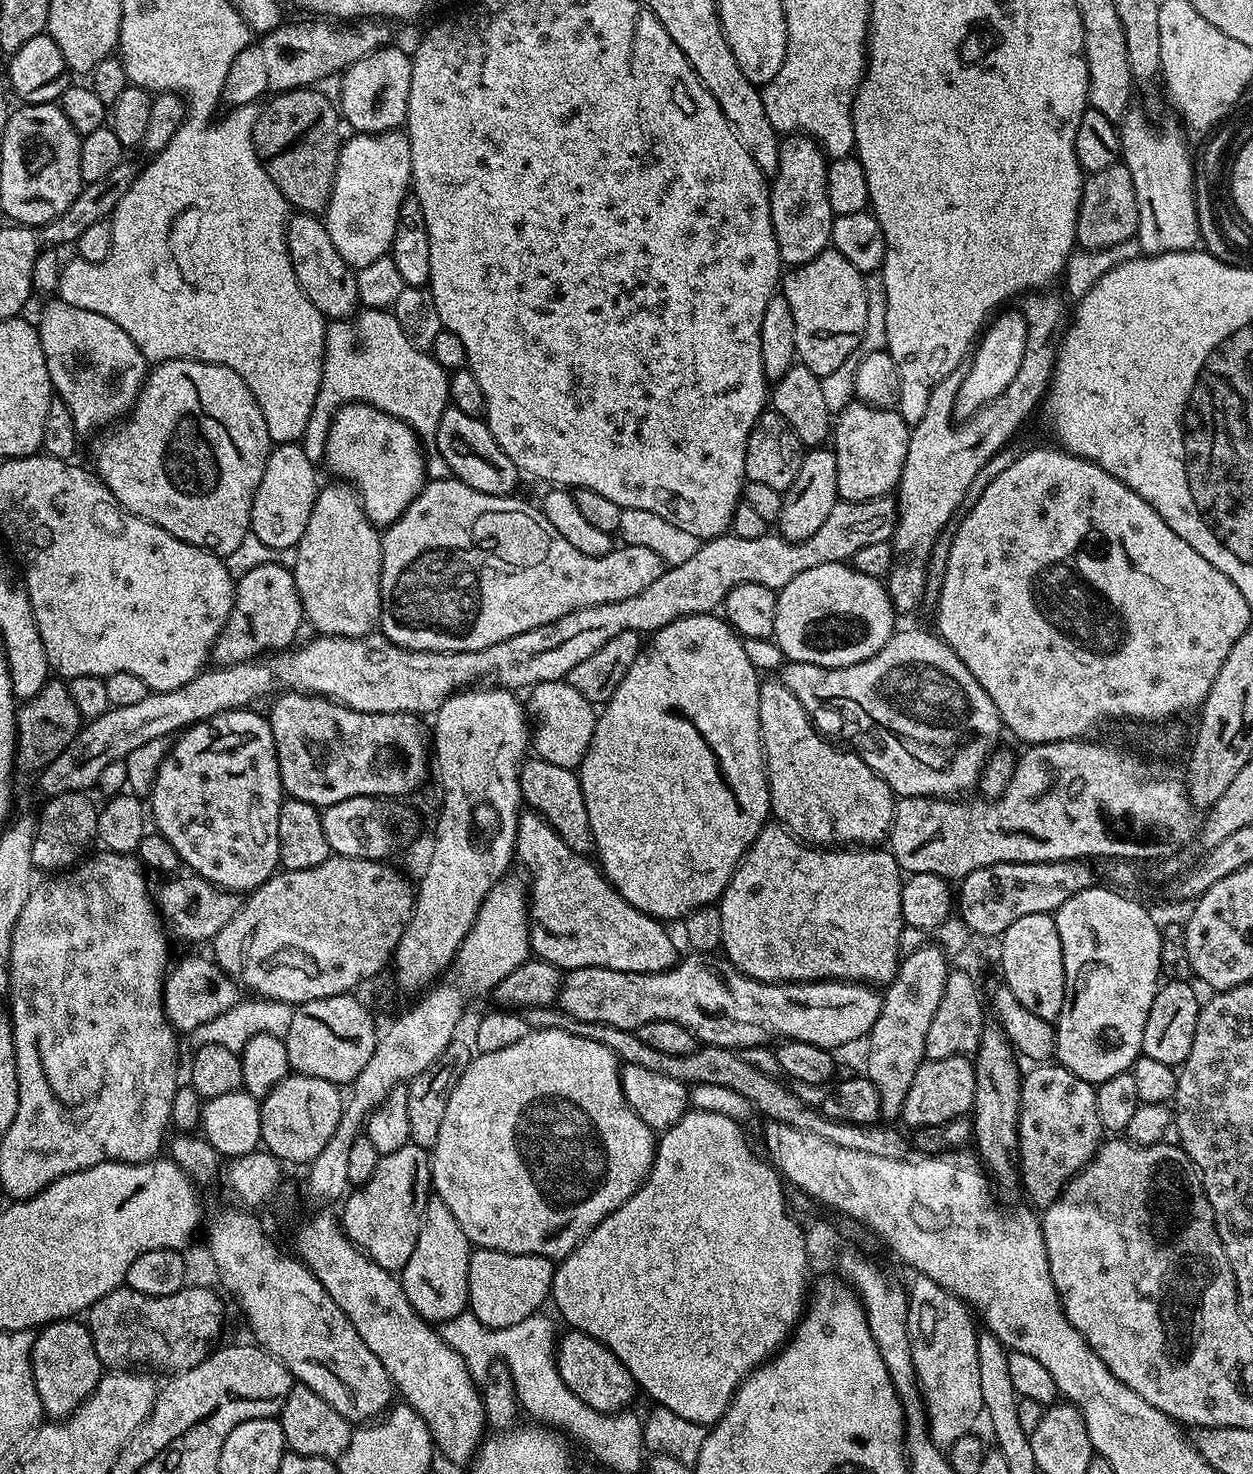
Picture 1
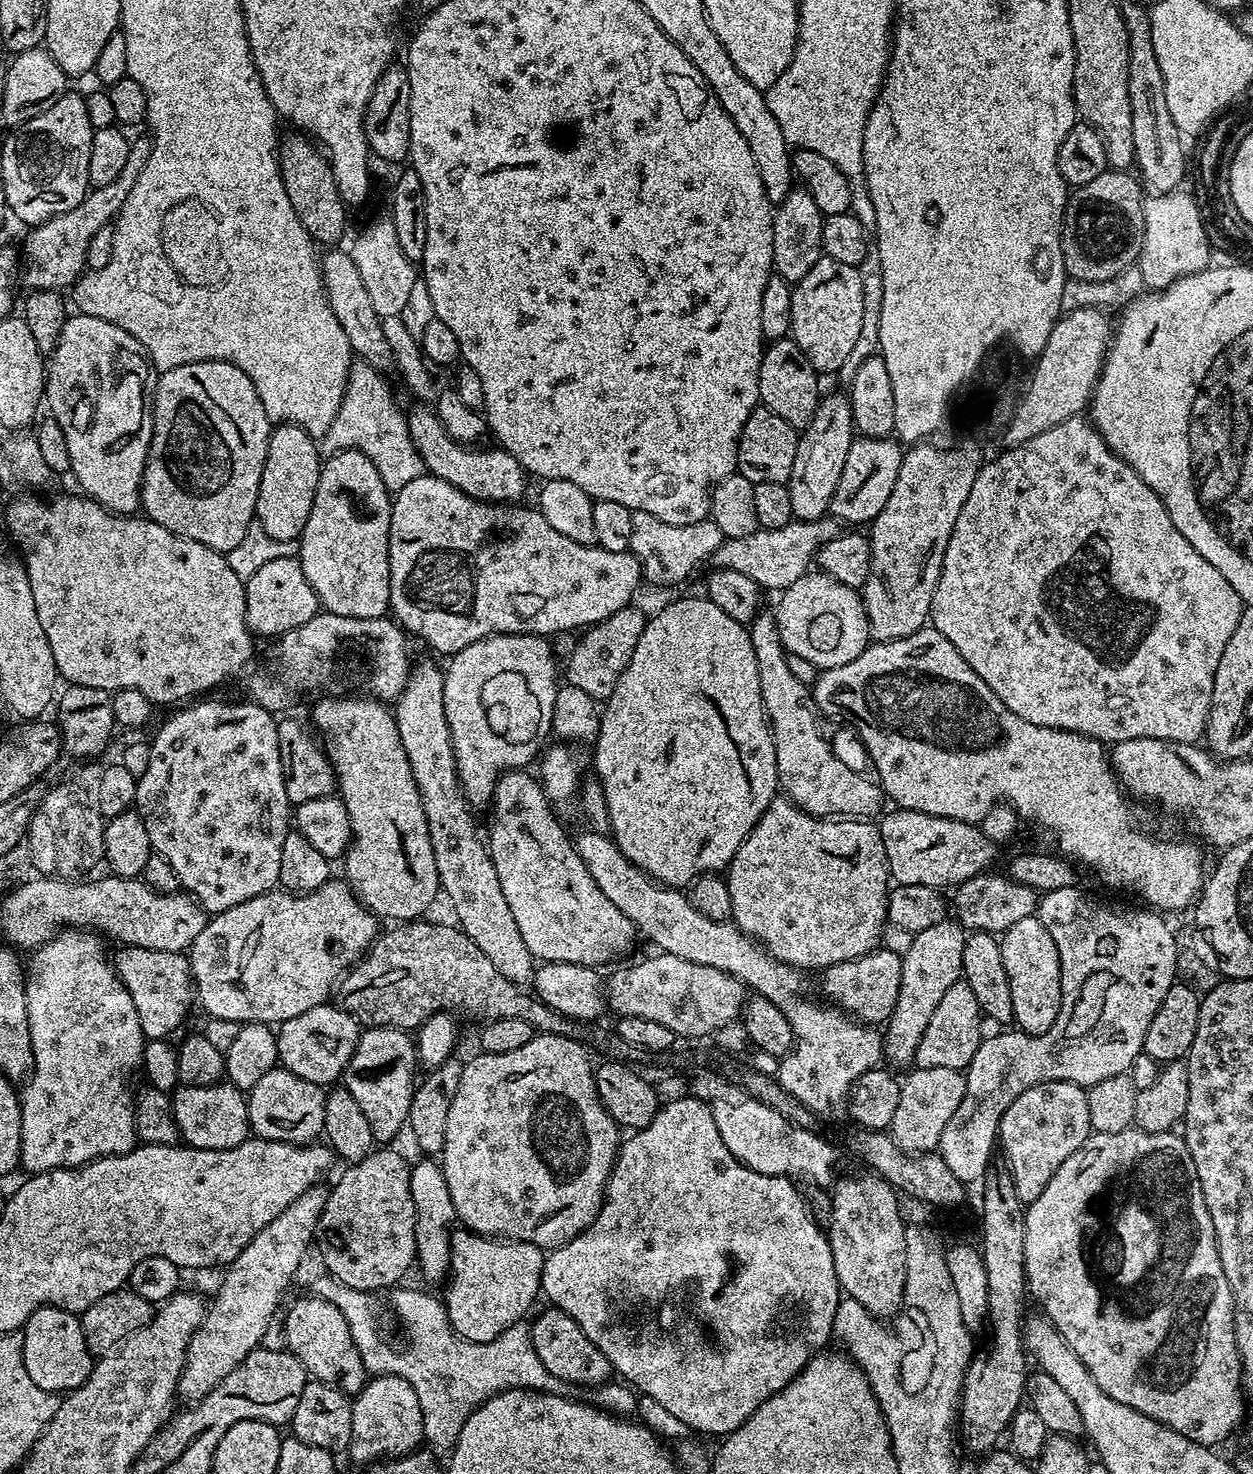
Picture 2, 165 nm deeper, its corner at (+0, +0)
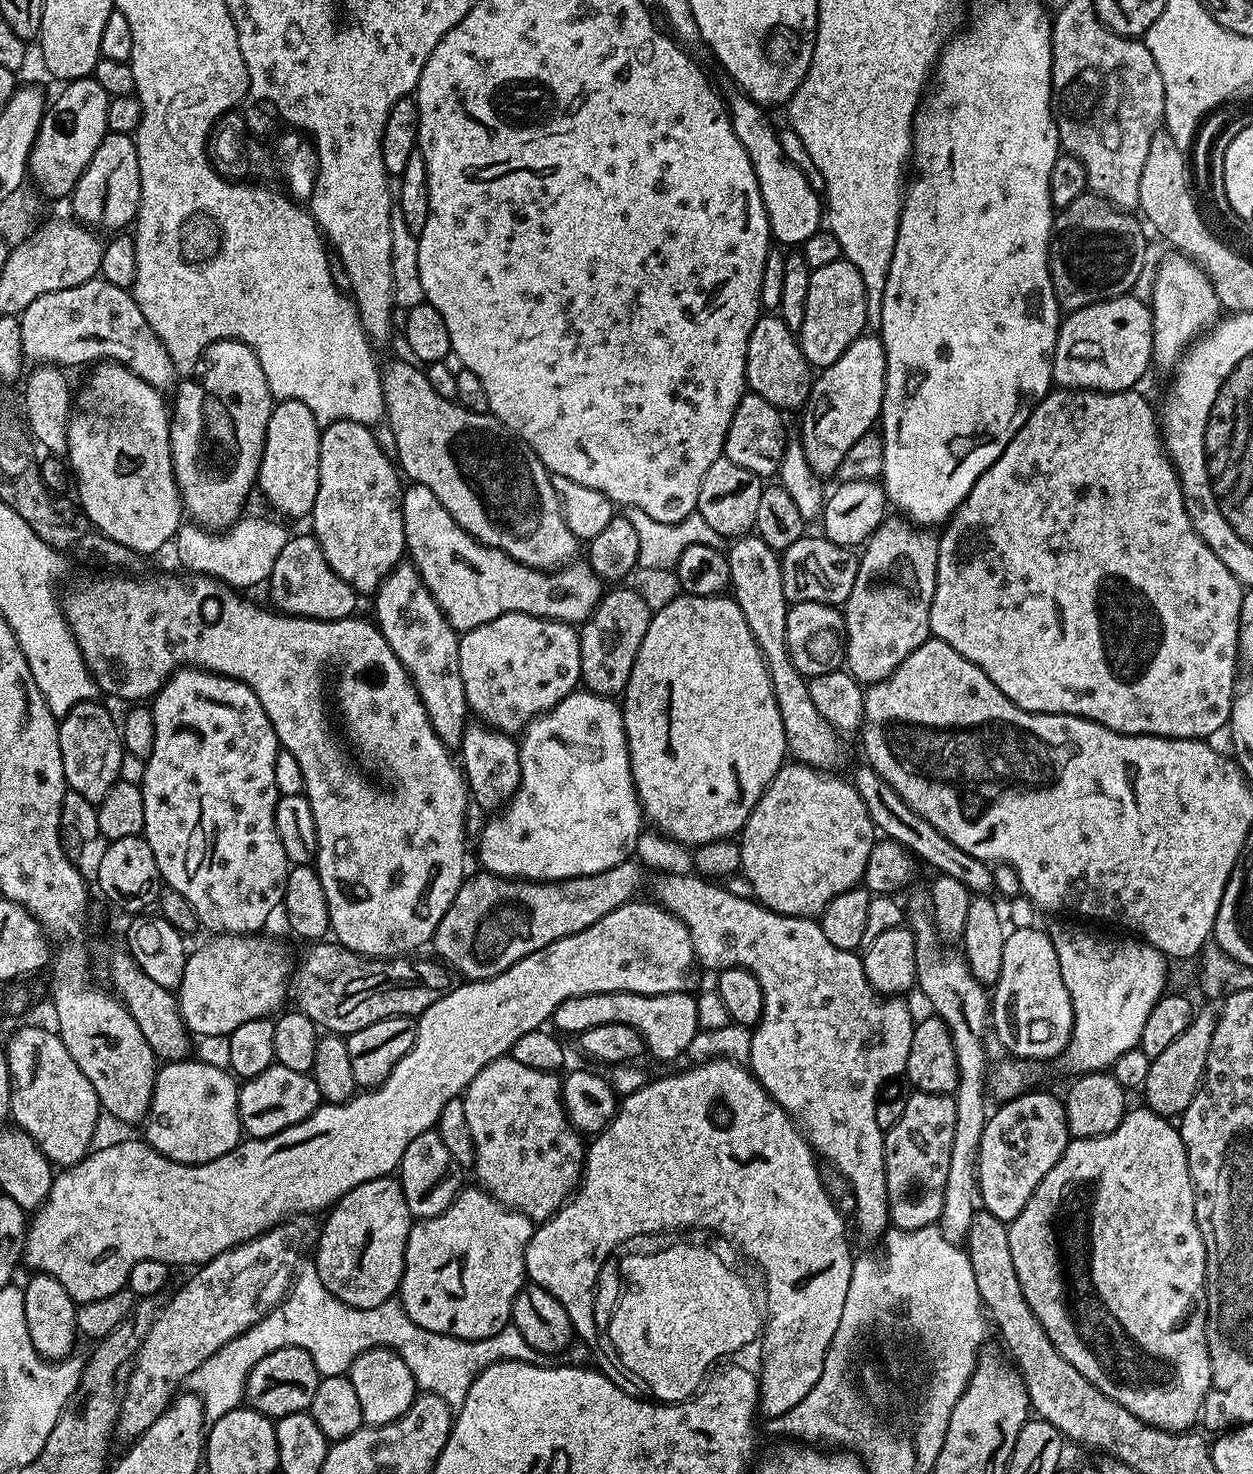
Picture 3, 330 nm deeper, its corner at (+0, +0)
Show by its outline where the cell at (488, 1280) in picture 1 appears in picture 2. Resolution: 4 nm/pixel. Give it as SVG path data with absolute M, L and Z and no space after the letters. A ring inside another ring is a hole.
M475 1232L452 1233L452 1271L447 1283L448 1321L452 1329L470 1342L485 1344L498 1338L510 1326L521 1323L541 1295L540 1279L545 1253L521 1240L477 1236Z

